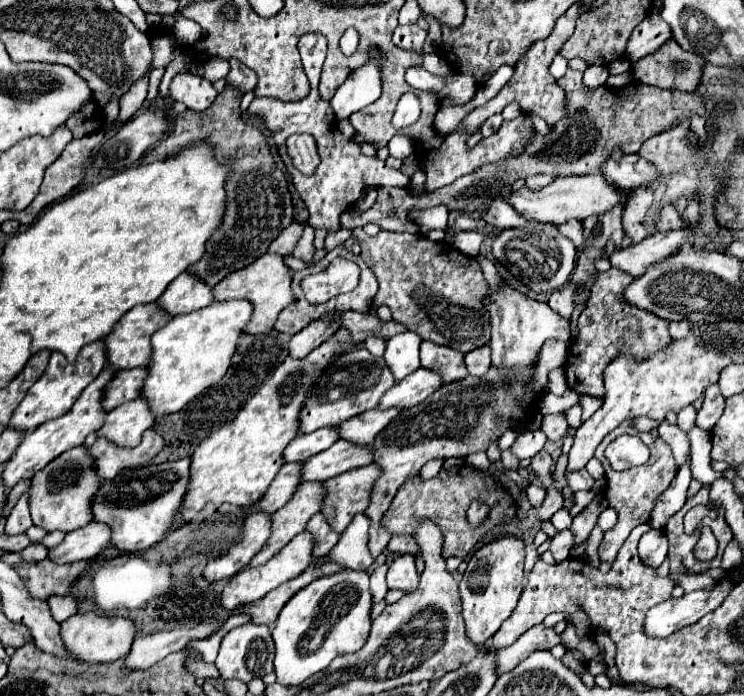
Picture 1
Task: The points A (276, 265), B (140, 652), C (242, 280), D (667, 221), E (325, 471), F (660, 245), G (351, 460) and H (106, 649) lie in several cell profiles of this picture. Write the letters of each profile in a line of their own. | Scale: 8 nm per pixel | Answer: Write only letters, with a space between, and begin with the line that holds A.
A C
B
D
E G
F
H

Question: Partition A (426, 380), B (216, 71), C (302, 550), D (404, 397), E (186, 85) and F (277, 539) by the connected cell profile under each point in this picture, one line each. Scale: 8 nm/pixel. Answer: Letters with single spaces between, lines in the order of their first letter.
A D
B
C
E
F

